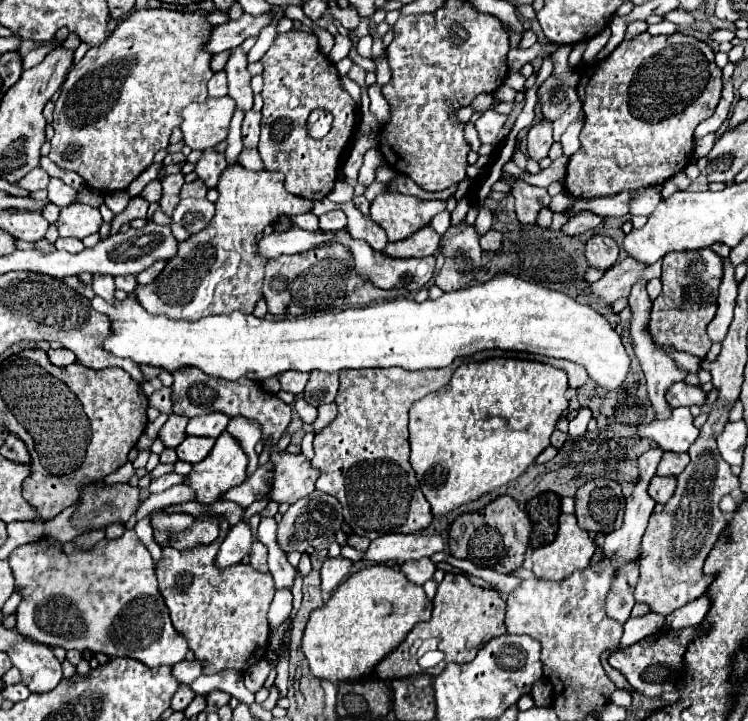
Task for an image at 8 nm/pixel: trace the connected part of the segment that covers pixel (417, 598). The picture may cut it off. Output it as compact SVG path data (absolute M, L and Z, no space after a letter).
M376 564L354 572L336 588L332 598L310 616L302 650L314 676L330 682L354 680L372 672L380 660L402 644L418 622L430 620L430 616L432 602L422 586L408 582L398 568Z

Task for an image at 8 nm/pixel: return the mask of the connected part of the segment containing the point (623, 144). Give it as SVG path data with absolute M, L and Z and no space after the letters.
M642 32L632 40L622 40L608 58L594 66L586 66L580 74L576 92L584 112L584 128L580 132L582 148L568 160L564 190L574 198L612 196L630 188L664 184L690 164L694 128L714 114L722 92L722 70L714 64L712 48L692 36L680 32L652 36Z

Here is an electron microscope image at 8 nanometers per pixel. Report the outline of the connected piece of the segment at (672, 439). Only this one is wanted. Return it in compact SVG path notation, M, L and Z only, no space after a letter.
M678 408L672 410L672 416L666 420L638 426L638 436L654 440L666 452L688 452L700 432L692 420L694 416L690 414L690 408Z

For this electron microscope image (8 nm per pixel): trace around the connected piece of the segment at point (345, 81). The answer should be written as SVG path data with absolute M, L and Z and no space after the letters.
M347 76L341 77L340 82L342 87L351 95L357 106L361 103L360 87Z

